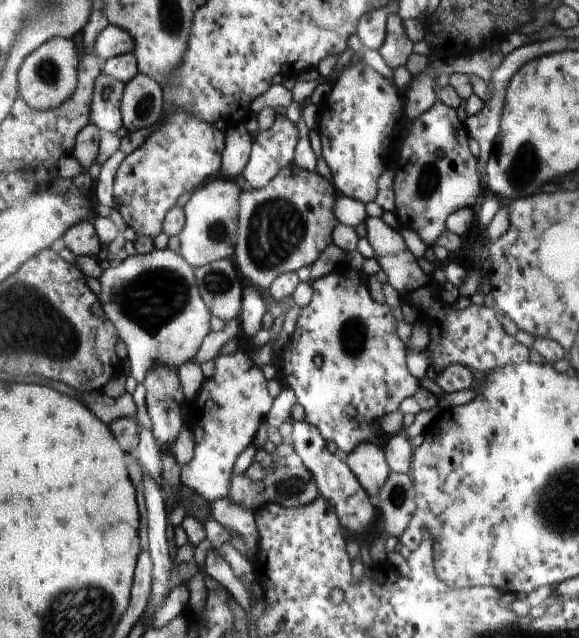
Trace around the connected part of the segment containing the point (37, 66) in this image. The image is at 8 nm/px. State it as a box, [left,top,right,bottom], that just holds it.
[20,37,80,113]

